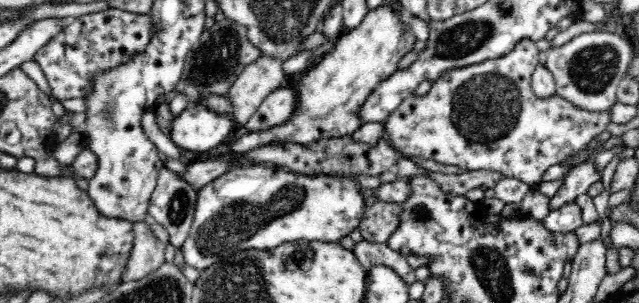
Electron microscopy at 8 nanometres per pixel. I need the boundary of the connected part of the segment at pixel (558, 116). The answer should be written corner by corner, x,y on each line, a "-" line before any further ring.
523,40
513,48
513,51
510,51
507,55
502,55
497,59
486,59
484,62
476,63
475,65
459,67
457,69
453,68
451,71
445,71
437,81
433,82
432,87
426,95
416,96
415,94
411,94
407,99
403,99
403,101
399,103
399,107
397,107
396,110
393,110
393,113
391,113
391,115
382,123
385,135
389,135
389,138
393,140
393,144
398,148
397,152
403,154
403,157
412,160
415,158
427,158
428,160
437,161
444,165
457,165
467,171
497,171
504,177
515,177
535,188
535,185
542,183
543,174
549,167
563,164
568,158
573,158
576,154
589,148
590,144
594,143
594,139
607,129
607,123
612,122
609,110
583,110
557,93
545,99
537,97
537,95
533,93
530,78
533,75
534,66
538,63
537,55
539,55
539,52
534,41

